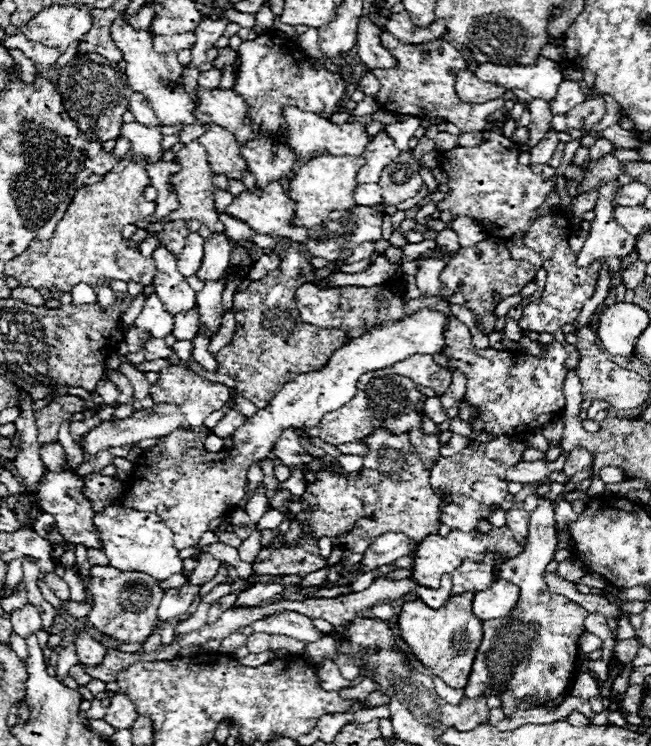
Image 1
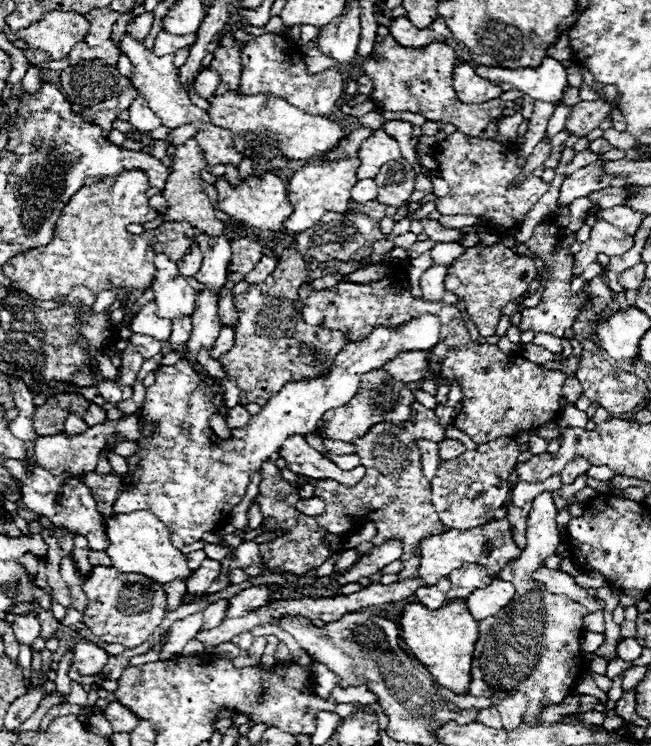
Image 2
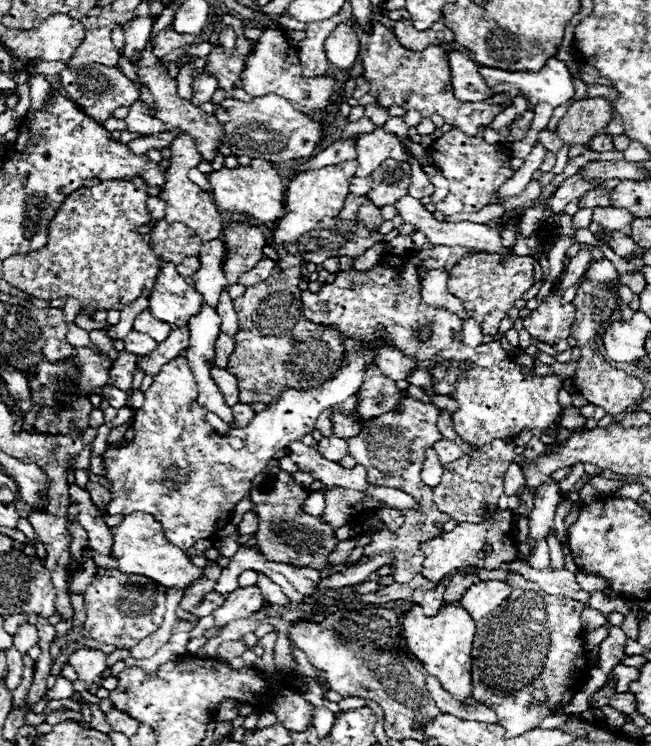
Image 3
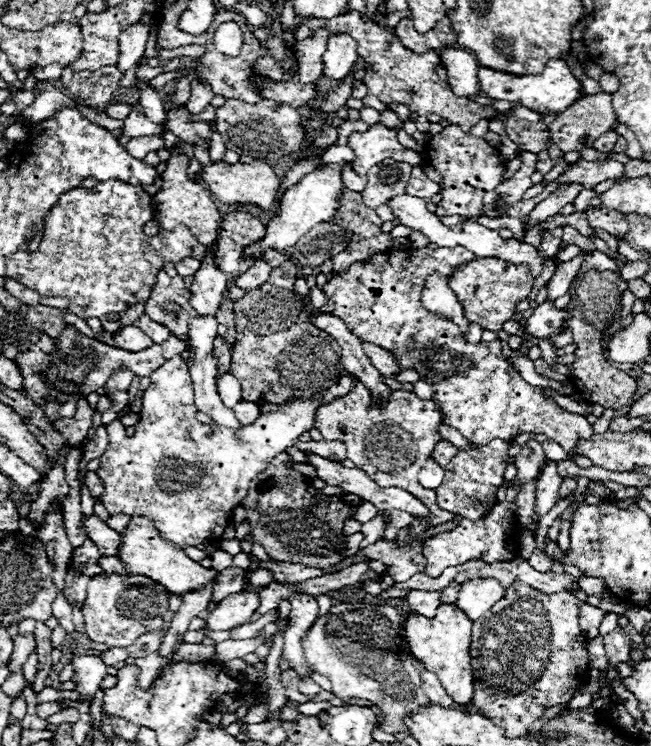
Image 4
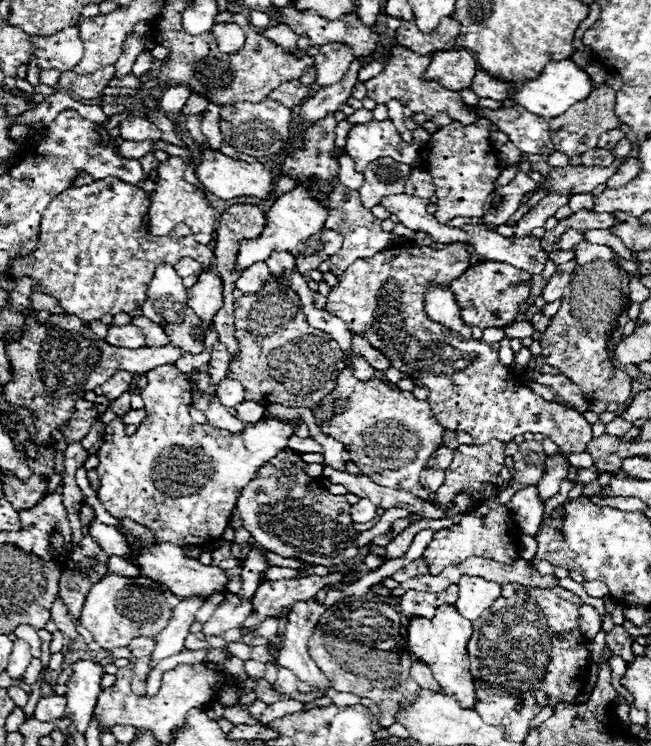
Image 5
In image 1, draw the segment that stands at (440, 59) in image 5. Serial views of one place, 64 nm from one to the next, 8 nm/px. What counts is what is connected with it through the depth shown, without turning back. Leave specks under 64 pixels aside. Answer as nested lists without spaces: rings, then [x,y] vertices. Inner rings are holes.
[[[468,68],[456,76],[456,94],[464,102],[480,104],[498,98],[498,92],[504,92],[502,86],[488,86],[488,82],[480,82]]]

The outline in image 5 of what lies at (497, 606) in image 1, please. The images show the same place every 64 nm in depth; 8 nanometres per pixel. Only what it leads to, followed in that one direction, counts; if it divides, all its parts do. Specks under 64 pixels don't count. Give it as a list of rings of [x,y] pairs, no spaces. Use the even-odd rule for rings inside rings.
[[[466,574],[464,578],[460,578],[458,588],[460,588],[460,594],[454,606],[460,616],[472,622],[480,618],[480,614],[488,610],[496,598],[500,598],[500,590],[502,590],[498,582],[484,580],[480,576],[466,576]]]

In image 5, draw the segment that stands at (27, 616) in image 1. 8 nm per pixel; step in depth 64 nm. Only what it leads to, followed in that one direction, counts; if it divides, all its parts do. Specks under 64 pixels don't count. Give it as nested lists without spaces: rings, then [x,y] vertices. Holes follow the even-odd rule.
[[[14,640],[14,650],[10,654],[8,668],[6,668],[8,676],[12,676],[12,678],[24,678],[30,660],[32,660],[30,646],[24,640]]]

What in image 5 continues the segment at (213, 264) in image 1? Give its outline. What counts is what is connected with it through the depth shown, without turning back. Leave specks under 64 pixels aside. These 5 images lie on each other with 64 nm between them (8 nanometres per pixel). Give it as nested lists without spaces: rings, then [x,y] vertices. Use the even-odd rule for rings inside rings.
[[[212,270],[200,272],[198,284],[194,284],[192,288],[188,288],[188,306],[194,310],[194,314],[196,314],[202,322],[212,322],[214,314],[222,308],[222,280],[220,280],[220,276],[214,274]]]

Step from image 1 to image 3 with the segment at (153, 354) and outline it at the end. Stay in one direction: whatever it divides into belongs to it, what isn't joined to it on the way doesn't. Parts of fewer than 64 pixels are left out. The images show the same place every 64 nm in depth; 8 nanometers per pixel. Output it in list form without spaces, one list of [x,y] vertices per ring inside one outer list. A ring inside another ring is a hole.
[[[130,330],[126,338],[122,338],[122,342],[124,342],[124,350],[132,354],[148,354],[158,346],[158,342],[148,338],[148,334],[140,334],[138,330]]]

